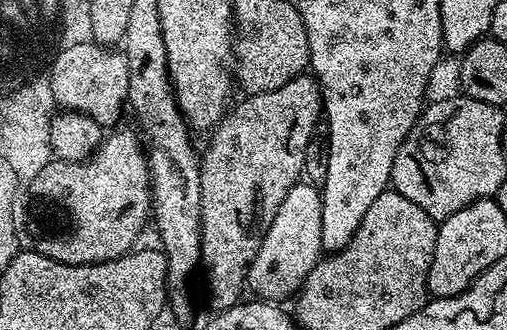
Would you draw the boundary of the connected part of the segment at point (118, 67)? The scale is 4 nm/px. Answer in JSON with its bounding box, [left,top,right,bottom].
[48,40,128,128]

